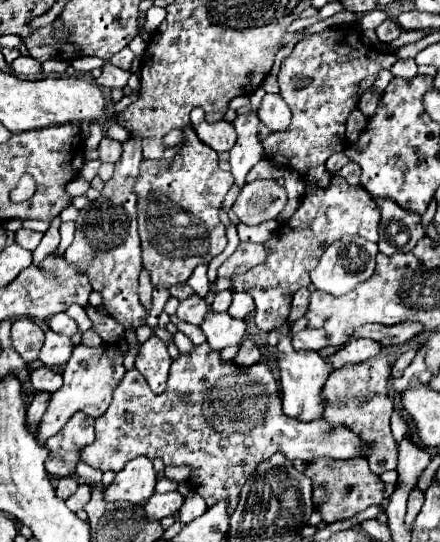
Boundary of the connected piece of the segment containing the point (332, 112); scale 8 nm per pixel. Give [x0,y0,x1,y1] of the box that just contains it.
[263,27,397,187]

